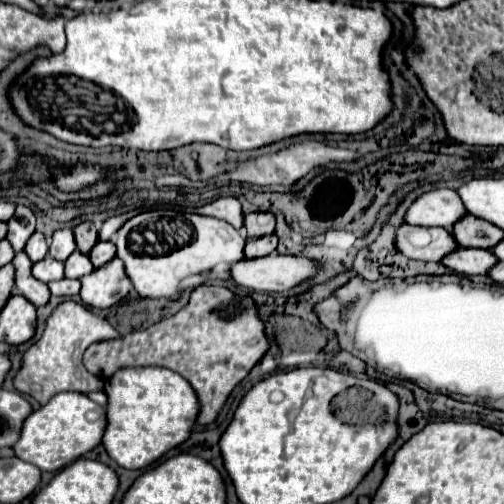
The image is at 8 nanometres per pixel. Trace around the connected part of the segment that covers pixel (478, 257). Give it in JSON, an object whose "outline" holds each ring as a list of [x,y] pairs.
{"outline":[[[463,249],[447,253],[439,263],[443,263],[447,269],[453,269],[455,273],[463,275],[485,275],[489,267],[495,265],[495,257],[487,249]]]}

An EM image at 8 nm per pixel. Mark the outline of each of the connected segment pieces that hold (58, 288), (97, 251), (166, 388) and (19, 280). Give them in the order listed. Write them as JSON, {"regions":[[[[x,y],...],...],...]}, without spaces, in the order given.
{"regions":[[[[59,279],[59,281],[51,281],[47,283],[49,291],[53,295],[61,295],[61,297],[71,297],[79,293],[79,281],[77,279]]],[[[97,241],[89,253],[93,267],[101,267],[103,263],[107,263],[113,257],[115,257],[115,245],[111,241]]],[[[123,367],[103,381],[107,395],[107,427],[101,445],[107,455],[125,469],[141,469],[157,461],[165,451],[183,443],[195,423],[199,403],[191,385],[165,367]]],[[[21,251],[21,253],[15,253],[13,257],[13,267],[15,267],[15,293],[17,295],[23,295],[25,299],[29,299],[33,305],[45,305],[49,301],[49,291],[47,291],[47,285],[37,281],[33,275],[31,275],[31,259]]]]}

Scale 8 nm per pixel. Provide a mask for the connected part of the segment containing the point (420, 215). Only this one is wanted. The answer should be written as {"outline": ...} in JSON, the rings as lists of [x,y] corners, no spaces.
{"outline":[[[431,189],[421,193],[405,213],[405,223],[423,227],[451,227],[459,215],[465,215],[463,203],[453,189]]]}

